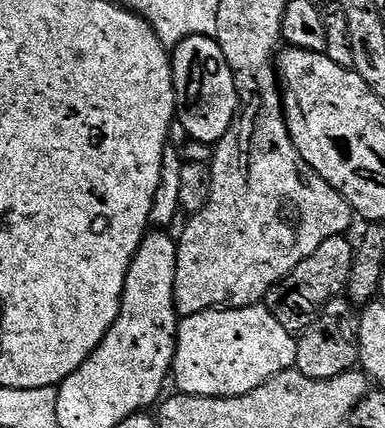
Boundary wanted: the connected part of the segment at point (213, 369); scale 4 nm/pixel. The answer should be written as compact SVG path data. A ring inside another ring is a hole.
M264 304L248 305L245 309L208 309L190 317L180 318L177 326L177 350L173 356L171 381L172 384L177 384L177 387L175 387L177 393L186 393L187 395L195 395L196 397L242 397L251 391L255 391L255 387L265 385L267 379L271 379L283 371L294 368L296 363L297 337L285 330L283 323L279 323L279 319L275 319L275 315L271 315L271 311L266 309Z

